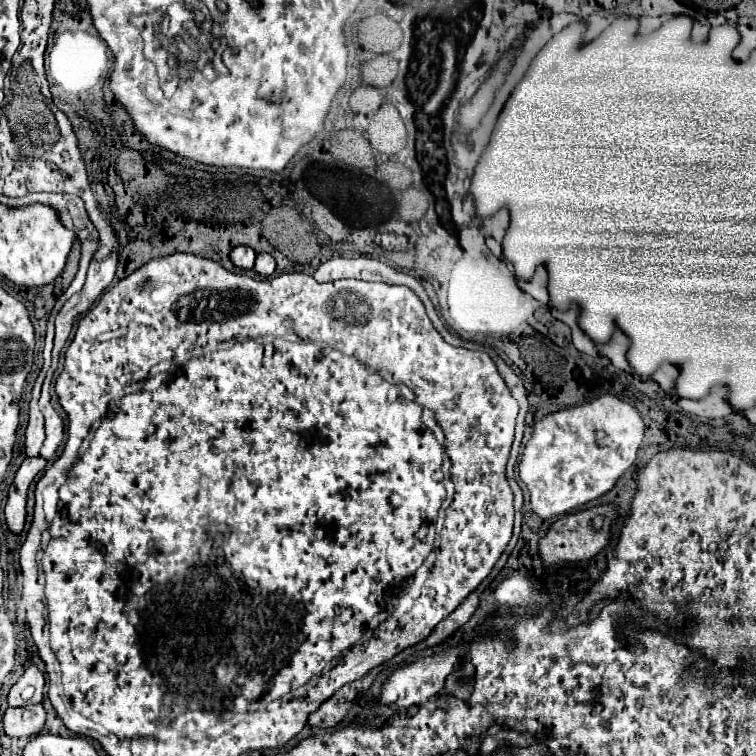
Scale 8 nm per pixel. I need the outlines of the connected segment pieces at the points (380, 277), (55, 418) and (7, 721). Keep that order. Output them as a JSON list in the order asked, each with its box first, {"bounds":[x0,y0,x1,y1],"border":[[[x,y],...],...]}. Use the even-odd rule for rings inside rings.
[{"bounds":[313,257,429,307],"border":[[[359,257],[359,259],[329,259],[325,261],[313,275],[319,283],[329,283],[337,279],[365,279],[365,281],[383,281],[387,285],[405,285],[419,295],[425,307],[429,307],[429,299],[425,299],[425,289],[407,273],[401,273],[381,261]]]},{"bounds":[39,385,63,459],"border":[[[49,385],[47,389],[41,391],[41,399],[39,399],[39,409],[45,417],[45,441],[41,447],[39,457],[43,459],[51,459],[59,447],[59,443],[63,441],[63,421],[61,417],[55,413],[55,409],[51,407],[51,395],[49,395]]]},{"bounds":[3,703,45,739],"border":[[[41,703],[33,707],[21,707],[21,709],[9,707],[3,717],[3,731],[11,739],[39,735],[43,725],[45,725],[45,709]]]}]

